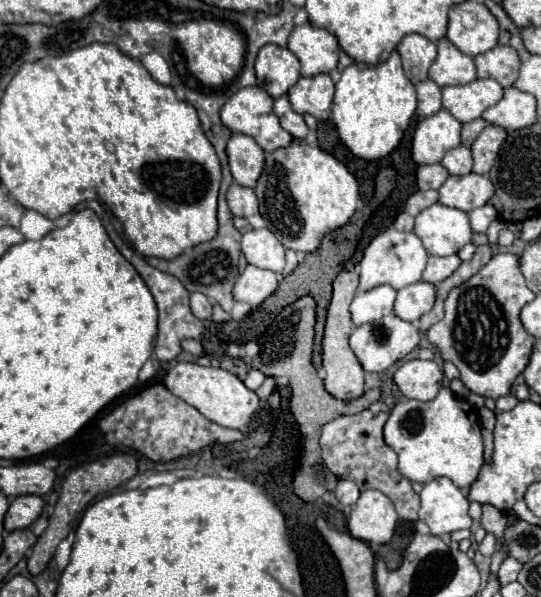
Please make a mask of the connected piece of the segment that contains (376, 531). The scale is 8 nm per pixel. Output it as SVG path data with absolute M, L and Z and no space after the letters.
M374 489L360 493L348 519L350 535L366 543L388 543L394 535L398 515L392 501Z

